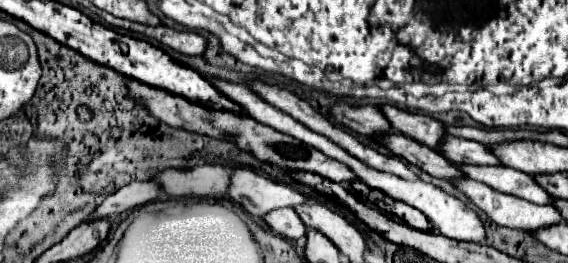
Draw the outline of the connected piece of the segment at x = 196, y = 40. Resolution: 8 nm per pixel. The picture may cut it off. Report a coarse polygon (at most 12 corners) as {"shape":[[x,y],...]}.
{"shape":[[188,31],[188,55],[202,55],[206,41]]}

